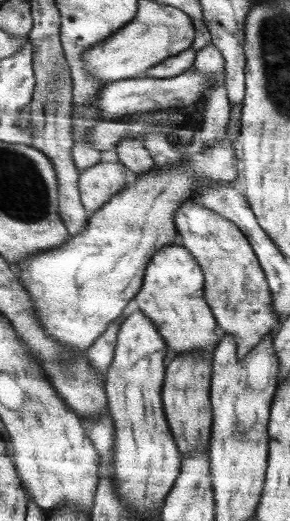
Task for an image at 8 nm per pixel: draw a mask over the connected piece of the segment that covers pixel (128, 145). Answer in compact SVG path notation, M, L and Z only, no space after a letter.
M123 139L114 151L117 152L119 161L137 176L145 175L145 173L157 169L153 157L147 152L141 139Z

